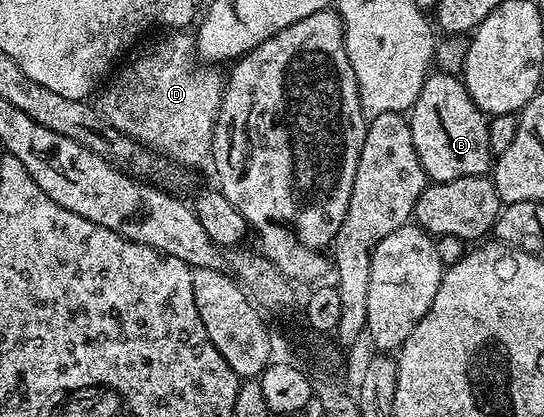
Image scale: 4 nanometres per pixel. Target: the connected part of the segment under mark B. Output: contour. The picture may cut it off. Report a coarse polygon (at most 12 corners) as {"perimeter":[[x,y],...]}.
{"perimeter":[[428,74],[409,122],[430,182],[492,170],[488,116]]}

